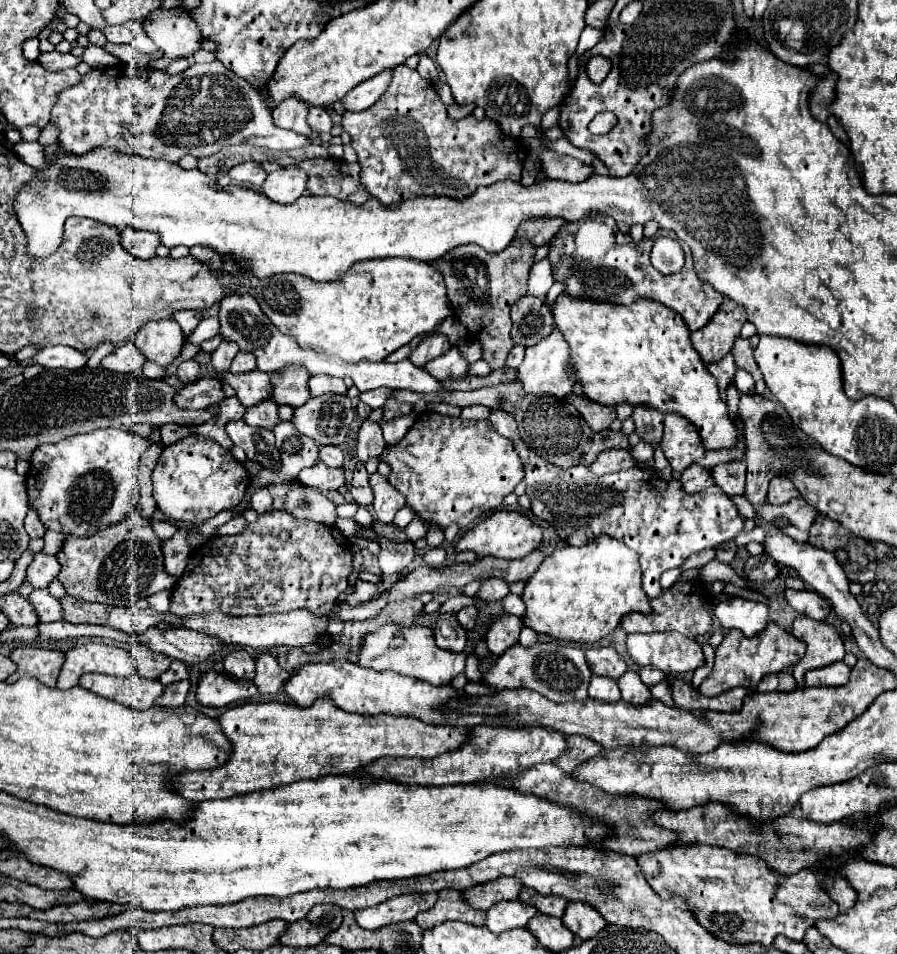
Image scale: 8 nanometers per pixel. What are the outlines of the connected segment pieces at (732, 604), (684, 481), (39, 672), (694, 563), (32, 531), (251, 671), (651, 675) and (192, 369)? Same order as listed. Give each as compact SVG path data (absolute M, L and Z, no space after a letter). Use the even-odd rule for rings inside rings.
M727 599L715 607L717 623L725 629L739 629L745 637L753 637L769 623L769 607L749 599Z
M693 463L681 473L681 485L685 487L685 491L703 491L703 489L715 485L715 481L713 481L709 469Z
M19 647L11 653L11 659L15 661L17 671L7 677L7 683L15 683L21 677L35 677L43 685L55 687L61 665L65 663L65 653L33 649L33 647Z
M704 549L692 554L684 563L683 567L679 567L681 571L686 571L692 568L699 568L706 565L715 558L715 550Z
M29 509L27 517L25 517L25 531L29 533L31 539L35 539L35 537L43 537L45 531L47 531L47 529L41 525L41 521L37 519L37 513L35 513L33 509Z
M243 649L227 653L223 659L223 665L225 665L225 673L235 679L251 681L255 677L255 659Z
M641 667L639 675L641 675L641 681L643 681L647 687L657 685L659 681L665 679L665 675L661 675L661 671L653 671L653 667Z
M191 359L191 361L183 361L183 363L179 365L177 375L179 375L179 379L181 379L183 383L193 383L193 381L199 379L199 371L201 371L199 363L197 363L195 359Z

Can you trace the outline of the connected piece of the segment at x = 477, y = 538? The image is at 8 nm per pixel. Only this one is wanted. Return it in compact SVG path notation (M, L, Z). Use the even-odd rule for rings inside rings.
M495 511L491 517L477 523L473 529L469 529L455 545L455 551L473 551L477 557L501 557L501 559L523 559L531 551L539 547L543 541L543 529L531 521L529 517L521 513L509 513L509 511Z

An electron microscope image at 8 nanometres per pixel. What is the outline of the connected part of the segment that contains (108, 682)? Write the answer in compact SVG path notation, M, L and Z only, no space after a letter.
M87 673L81 677L79 685L105 699L123 703L137 711L153 707L155 699L161 697L165 691L165 687L161 685L159 679L141 679L141 675L137 675L137 673L127 679Z

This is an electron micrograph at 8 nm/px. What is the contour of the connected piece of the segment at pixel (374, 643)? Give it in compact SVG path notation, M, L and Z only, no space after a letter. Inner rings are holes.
M423 625L381 627L375 633L369 633L365 637L365 643L359 655L361 667L371 667L377 671L395 671L399 675L415 677L433 685L445 685L453 677L465 673L465 661L467 661L467 653L453 655L451 651L441 651L435 645L431 627L423 627Z

